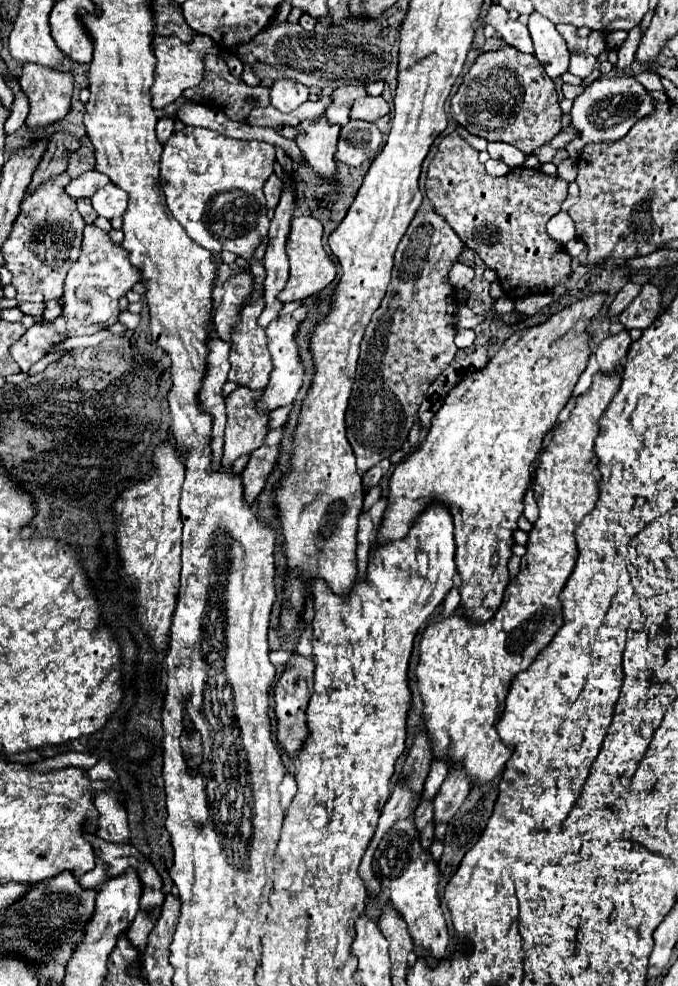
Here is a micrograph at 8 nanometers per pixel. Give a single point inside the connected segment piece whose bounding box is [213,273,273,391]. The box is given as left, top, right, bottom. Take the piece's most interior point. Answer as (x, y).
(250, 364)

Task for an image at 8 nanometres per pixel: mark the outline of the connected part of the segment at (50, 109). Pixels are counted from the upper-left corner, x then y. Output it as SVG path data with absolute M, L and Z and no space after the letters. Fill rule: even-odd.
M25 65L19 85L29 99L27 129L45 129L67 117L73 93L73 73Z

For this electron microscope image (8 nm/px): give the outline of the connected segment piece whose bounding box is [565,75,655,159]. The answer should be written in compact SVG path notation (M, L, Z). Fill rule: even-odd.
M601 77L595 79L573 103L571 125L579 131L579 137L573 139L565 149L571 159L577 159L581 147L589 141L617 141L621 139L639 119L655 111L655 99L635 77Z

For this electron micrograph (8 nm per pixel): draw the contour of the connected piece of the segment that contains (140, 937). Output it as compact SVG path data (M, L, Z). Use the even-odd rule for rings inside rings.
M139 911L139 915L133 919L127 935L131 939L131 943L135 943L135 947L139 947L139 951L145 949L147 945L147 935L151 933L155 921L159 919L159 911L151 911L151 913L143 913Z

